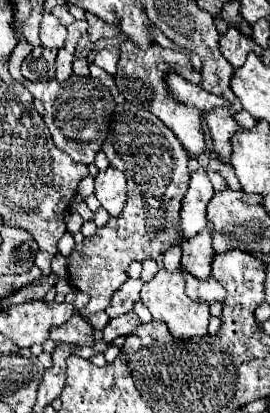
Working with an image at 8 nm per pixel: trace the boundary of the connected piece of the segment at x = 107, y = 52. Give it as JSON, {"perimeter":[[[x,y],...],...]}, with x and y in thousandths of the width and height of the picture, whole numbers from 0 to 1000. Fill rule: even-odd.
{"perimeter":[[[404,111],[404,116],[381,116],[374,126],[359,126],[359,136],[352,136],[352,155],[367,160],[367,165],[381,165],[396,179],[426,179],[426,160],[433,160],[433,150],[441,150],[441,116],[426,116],[426,111]]]}

